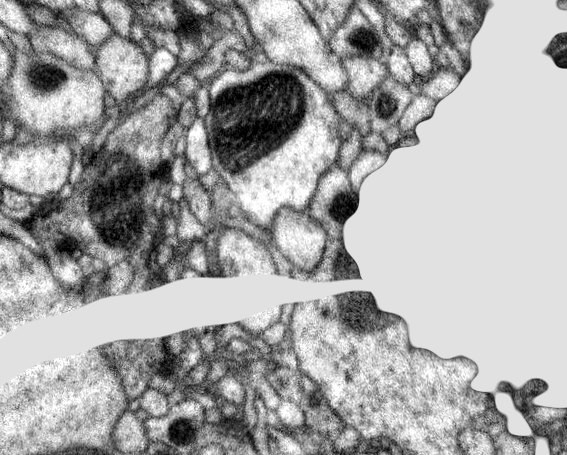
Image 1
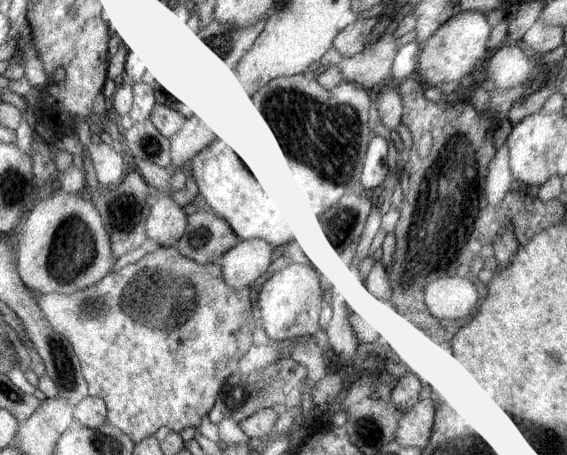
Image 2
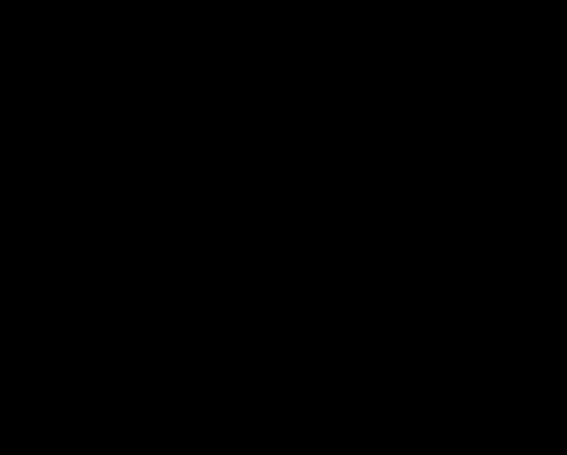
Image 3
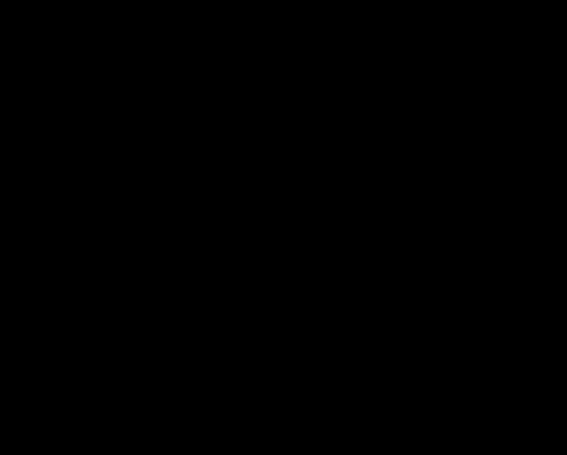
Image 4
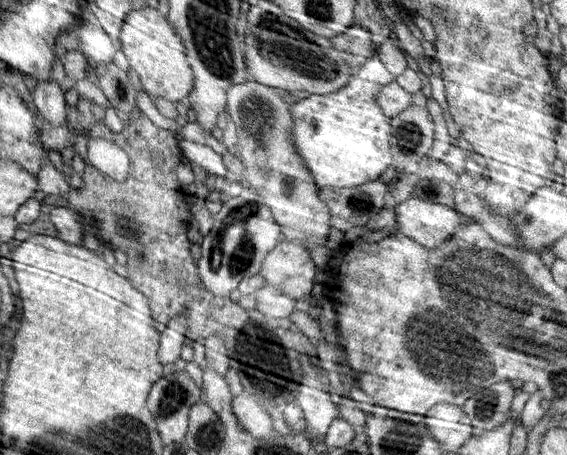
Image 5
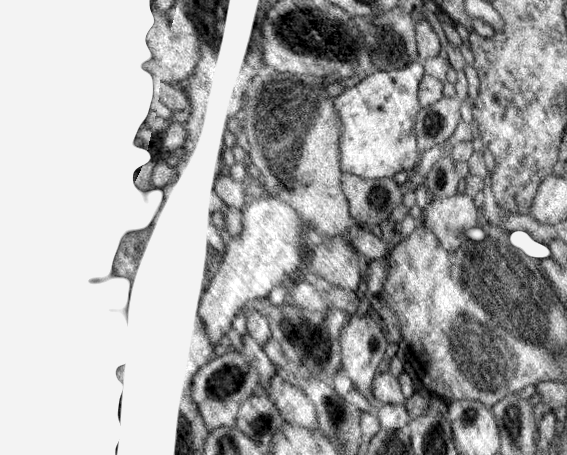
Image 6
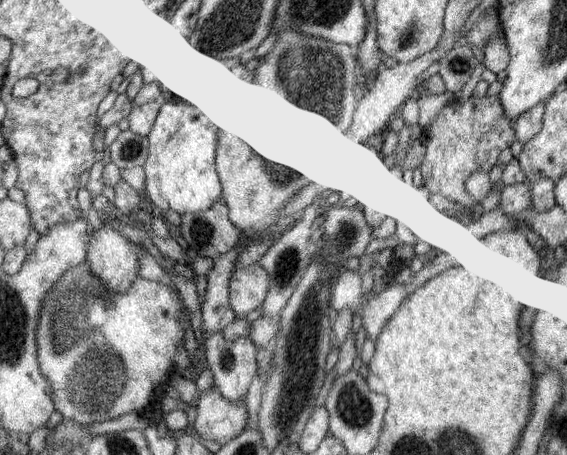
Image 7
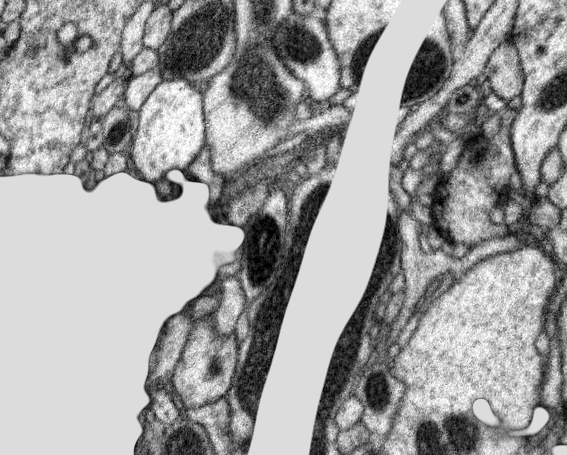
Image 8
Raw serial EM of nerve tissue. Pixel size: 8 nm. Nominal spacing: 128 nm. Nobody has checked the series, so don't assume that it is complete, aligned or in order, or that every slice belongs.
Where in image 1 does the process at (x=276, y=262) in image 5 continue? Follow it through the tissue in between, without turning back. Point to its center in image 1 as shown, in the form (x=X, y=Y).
(x=248, y=266)

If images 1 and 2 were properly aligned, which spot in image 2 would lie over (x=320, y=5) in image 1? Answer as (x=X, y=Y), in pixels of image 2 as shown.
(x=251, y=17)

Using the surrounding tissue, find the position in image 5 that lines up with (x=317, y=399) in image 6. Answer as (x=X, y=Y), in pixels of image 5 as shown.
(x=268, y=415)

